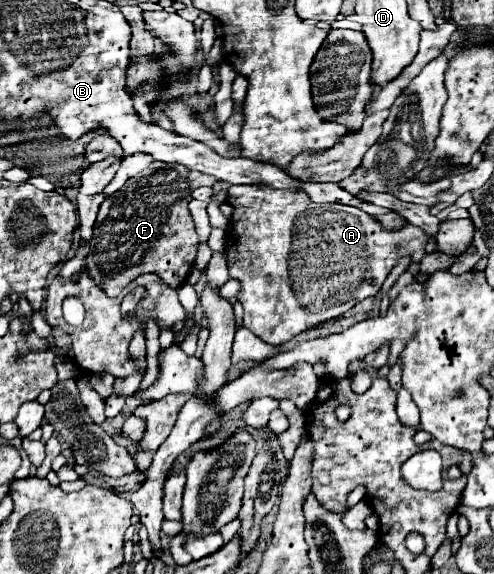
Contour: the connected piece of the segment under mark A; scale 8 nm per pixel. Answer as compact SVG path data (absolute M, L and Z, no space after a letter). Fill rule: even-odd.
M236 184L228 188L226 200L230 204L246 202L242 206L234 206L226 236L228 272L230 278L240 282L236 298L244 306L242 326L252 330L268 344L284 344L296 334L318 326L320 322L342 316L364 298L376 296L382 288L382 282L400 262L400 258L412 256L414 262L422 260L428 240L426 234L412 224L406 224L396 232L388 232L376 218L360 208L344 204L316 204L302 188L274 190L258 184Z

